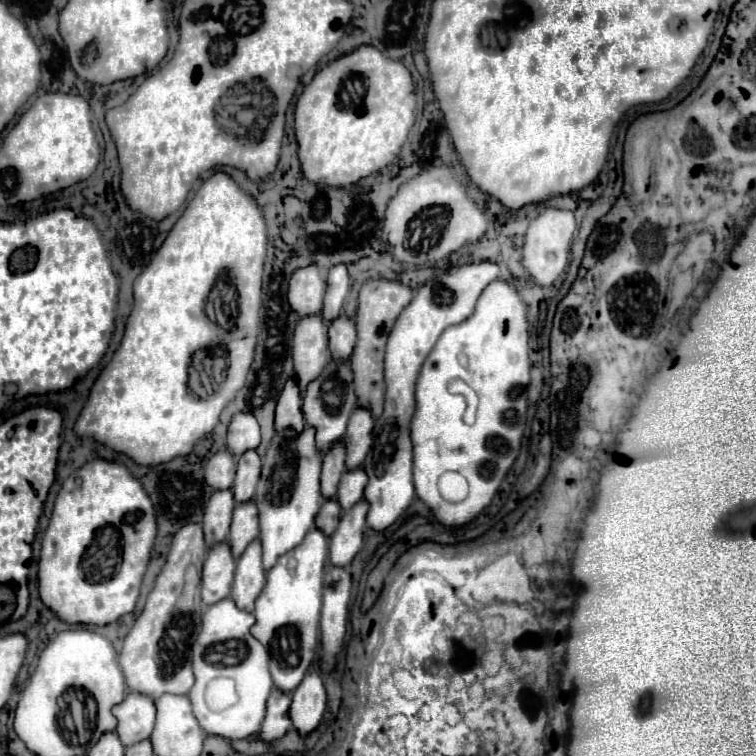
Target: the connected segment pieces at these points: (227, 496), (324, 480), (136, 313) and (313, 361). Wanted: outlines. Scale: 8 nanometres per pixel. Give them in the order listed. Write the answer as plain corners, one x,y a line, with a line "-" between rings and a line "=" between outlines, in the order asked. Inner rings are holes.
231,489
215,491
211,495
211,499
205,507
205,517
203,517
203,531
205,531
207,547
227,539
233,509
235,509
235,499
233,499
=
341,441
333,443
323,453
323,471
321,471
321,491
327,499
331,499
337,493
339,479
345,471
345,447
=
217,171
199,187
195,197
155,253
155,259
151,259
139,279
135,279
135,307
127,319
123,341
109,363
115,367
105,367
99,379
93,383
89,399
75,423
75,433
79,437
89,435
103,445
133,457
141,465
159,465
171,461
173,457
187,455
201,437
211,433
219,421
223,407
245,385
247,371
253,363
265,255
267,225
261,207
227,173
-
223,273
231,277
239,293
239,315
233,327
221,327
219,323
213,323
205,311
209,291
-
217,345
223,345
227,351
225,379
213,393
197,393
193,389
187,389
187,367
191,365
195,351
=
321,313
301,317
293,335
293,363
301,391
323,373
331,357
327,339
327,321

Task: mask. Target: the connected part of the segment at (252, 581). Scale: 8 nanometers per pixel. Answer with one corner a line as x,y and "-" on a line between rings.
253,539
243,555
237,559
235,581
231,589
231,599
243,611
255,609
255,599
265,587
265,569
261,563
261,541

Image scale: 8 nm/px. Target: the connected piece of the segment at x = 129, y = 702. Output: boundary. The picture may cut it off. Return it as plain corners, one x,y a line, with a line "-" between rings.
127,693
125,701
113,707
117,717
117,735
125,747
149,739
155,725
155,703
147,695

